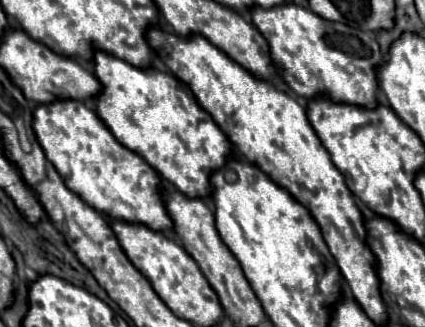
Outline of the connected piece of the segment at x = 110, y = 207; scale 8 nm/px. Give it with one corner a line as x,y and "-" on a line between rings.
55,100
35,106
35,136
47,160
61,174
69,190
79,194
91,208
113,220
145,224
153,230
171,230
173,224
161,200
157,172
135,152
115,140
101,118
79,100

